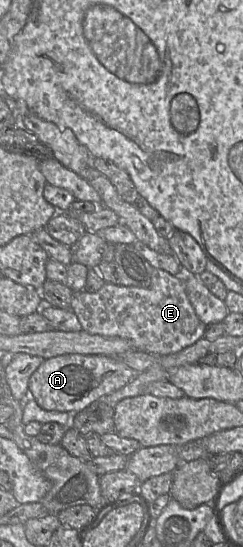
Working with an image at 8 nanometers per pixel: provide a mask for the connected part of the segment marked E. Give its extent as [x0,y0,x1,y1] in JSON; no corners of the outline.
[70,268,206,355]

